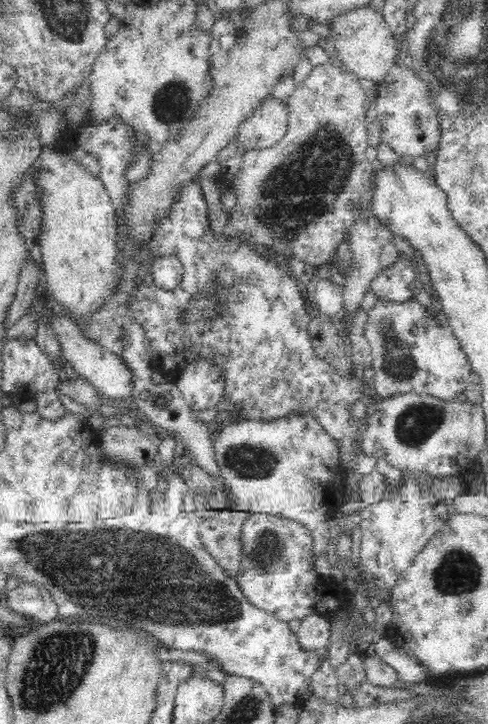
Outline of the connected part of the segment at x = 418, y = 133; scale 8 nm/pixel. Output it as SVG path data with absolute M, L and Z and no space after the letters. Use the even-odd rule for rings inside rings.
M395 63L376 86L380 88L377 99L379 116L382 116L381 142L406 162L413 158L426 158L439 150L442 138L440 117L432 104L428 85L416 76L412 66Z

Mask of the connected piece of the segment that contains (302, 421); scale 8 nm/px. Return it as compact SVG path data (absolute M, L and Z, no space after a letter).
M300 405L290 410L286 416L273 419L223 419L222 426L213 439L213 456L233 506L246 513L298 520L311 530L317 555L326 552L331 539L328 523L330 514L338 512L348 502L348 496L344 492L348 490L351 474L346 468L342 468L338 442L325 430L315 412Z

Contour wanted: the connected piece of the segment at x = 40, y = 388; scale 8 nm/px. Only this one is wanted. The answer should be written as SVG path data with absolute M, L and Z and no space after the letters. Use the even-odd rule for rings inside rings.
M30 336L18 337L7 340L4 344L4 376L2 376L2 389L15 399L35 399L38 403L37 412L45 418L58 420L66 409L58 398L58 384L60 369L66 364L61 355L50 355L38 344L35 338Z

